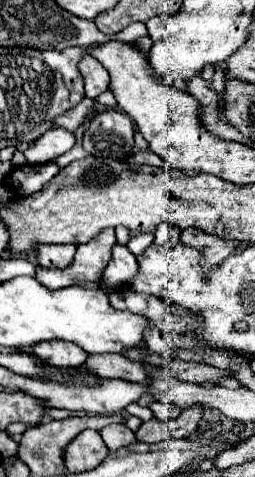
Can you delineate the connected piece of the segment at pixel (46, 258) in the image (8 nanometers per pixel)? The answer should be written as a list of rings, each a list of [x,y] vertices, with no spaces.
[[[37,245],[35,249],[37,253],[37,263],[41,263],[43,267],[55,267],[55,269],[65,269],[73,263],[73,255],[75,255],[75,245]]]

